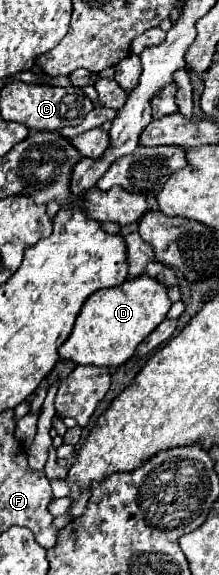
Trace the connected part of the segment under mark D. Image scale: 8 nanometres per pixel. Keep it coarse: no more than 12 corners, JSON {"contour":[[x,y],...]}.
{"contour":[[148,274],[94,292],[60,358],[122,366],[166,318]]}

